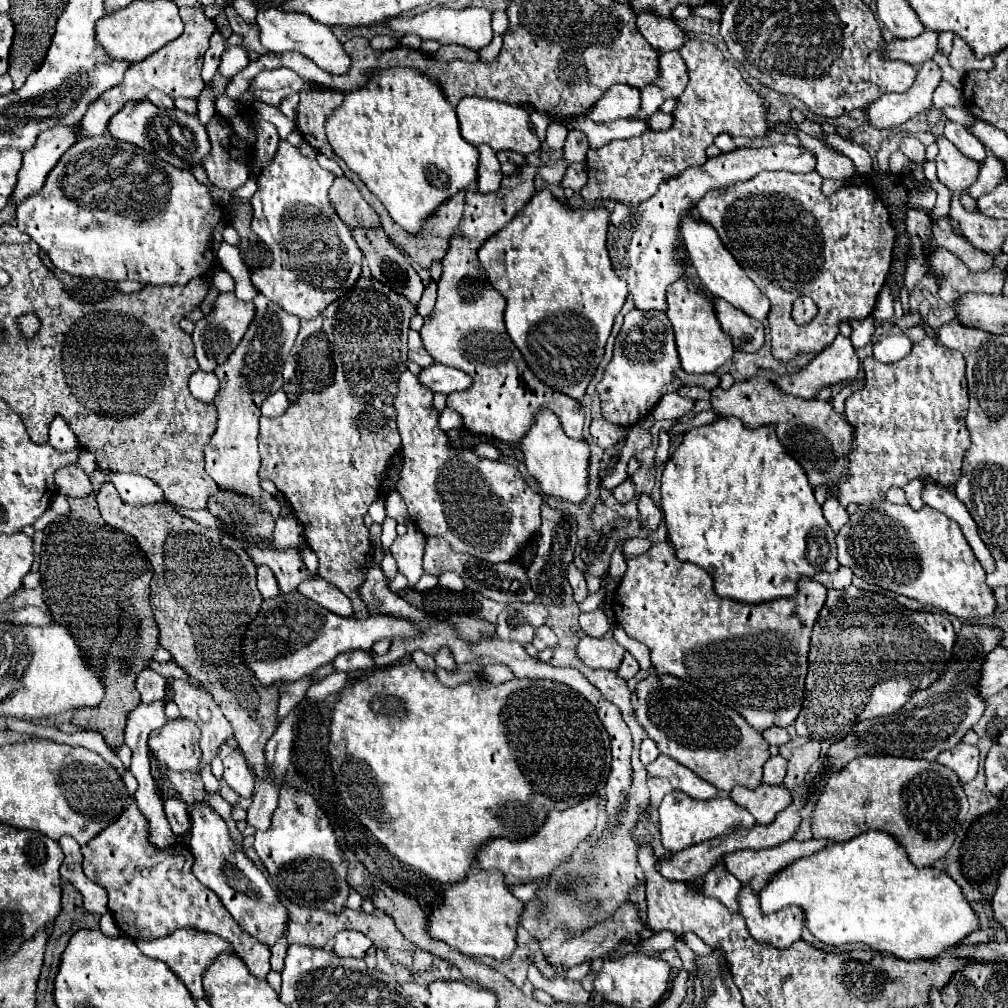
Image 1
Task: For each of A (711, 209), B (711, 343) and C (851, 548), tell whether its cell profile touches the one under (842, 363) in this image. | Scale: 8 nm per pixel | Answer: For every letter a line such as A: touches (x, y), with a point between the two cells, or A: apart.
A: touches (829, 344)
B: apart
C: apart

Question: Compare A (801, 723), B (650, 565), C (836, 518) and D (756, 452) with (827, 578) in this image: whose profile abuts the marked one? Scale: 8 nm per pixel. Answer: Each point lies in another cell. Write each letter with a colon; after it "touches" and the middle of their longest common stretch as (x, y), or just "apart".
A: touches (839, 589)
B: touches (819, 583)
C: apart
D: touches (827, 571)

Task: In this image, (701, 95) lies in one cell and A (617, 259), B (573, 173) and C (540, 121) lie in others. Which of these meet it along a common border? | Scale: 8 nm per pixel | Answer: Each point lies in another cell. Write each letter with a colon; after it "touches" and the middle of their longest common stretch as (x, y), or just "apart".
A: touches (660, 183)
B: touches (587, 176)
C: apart

